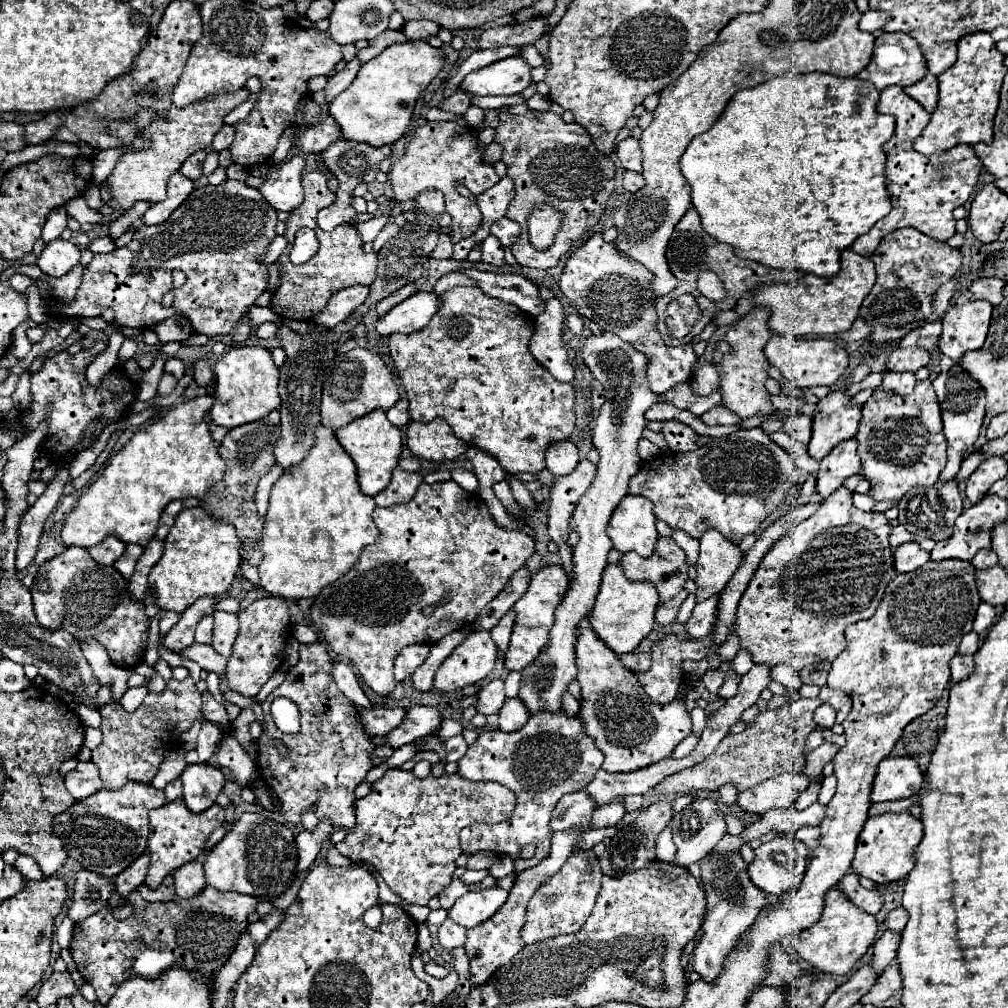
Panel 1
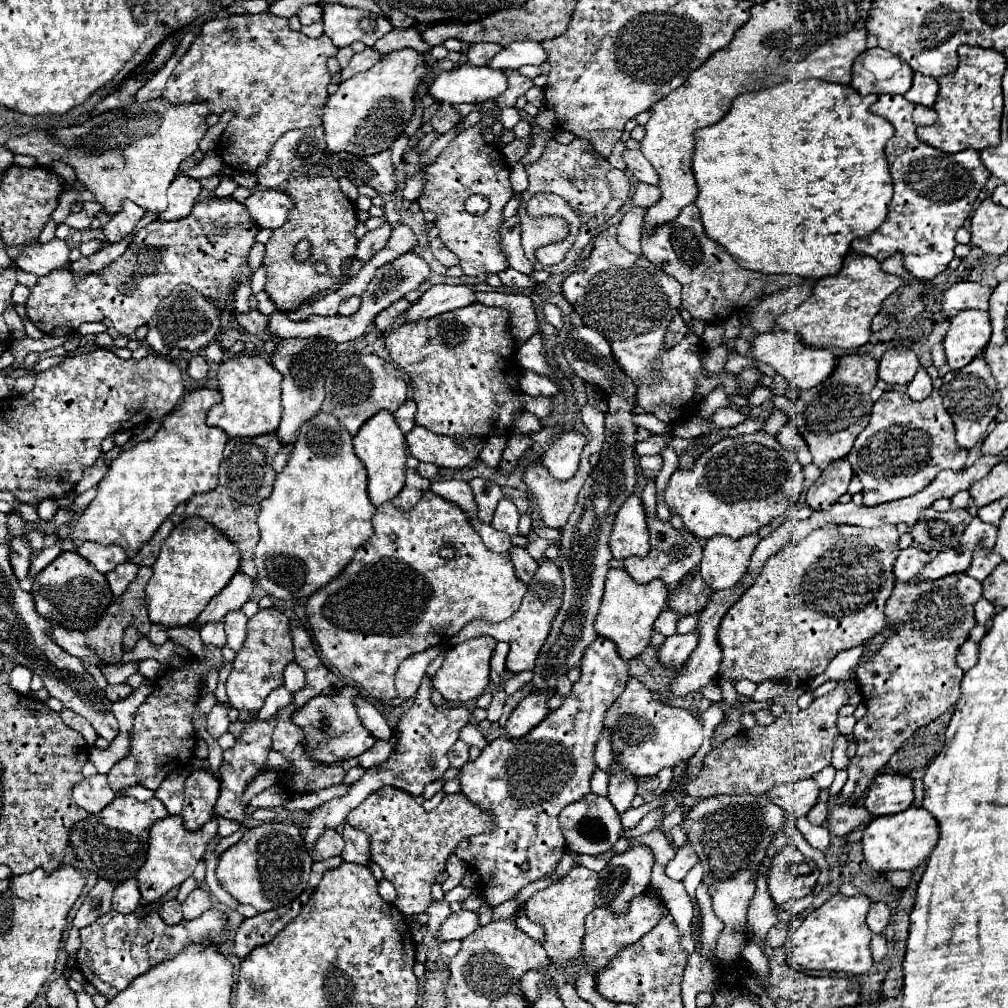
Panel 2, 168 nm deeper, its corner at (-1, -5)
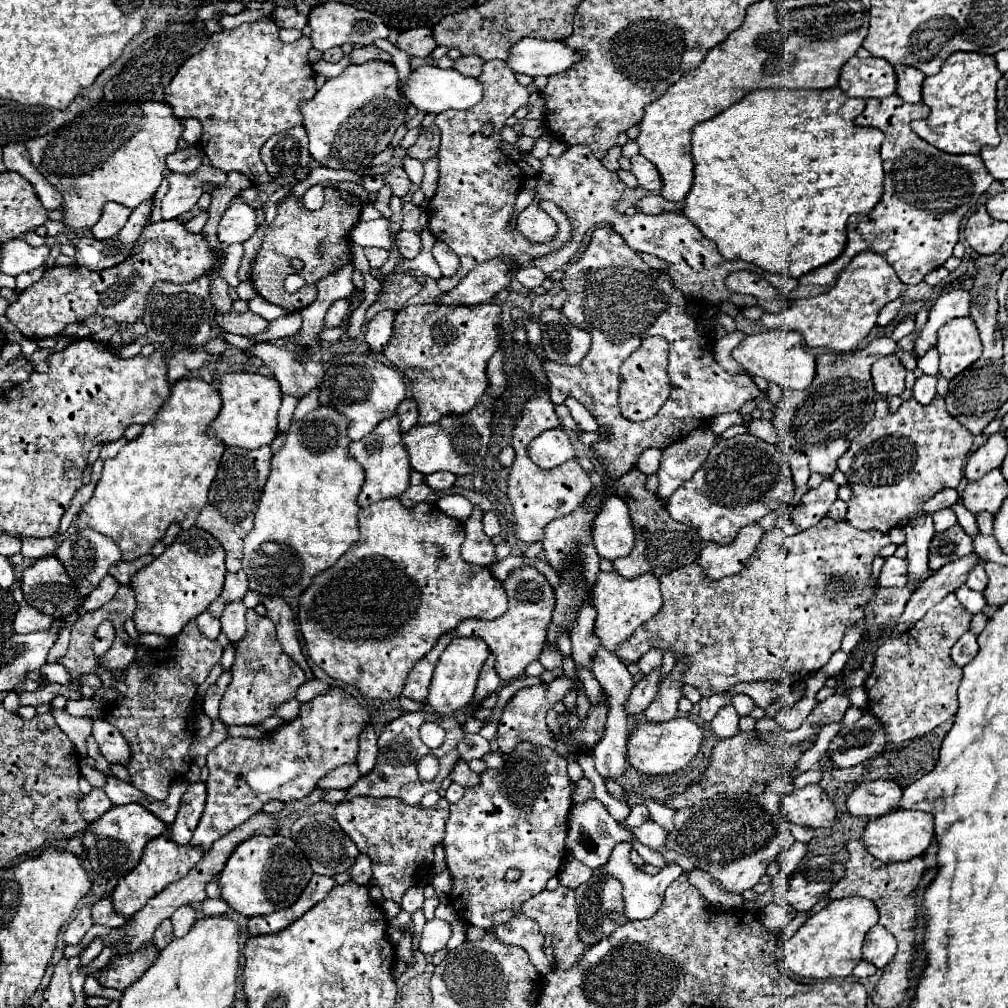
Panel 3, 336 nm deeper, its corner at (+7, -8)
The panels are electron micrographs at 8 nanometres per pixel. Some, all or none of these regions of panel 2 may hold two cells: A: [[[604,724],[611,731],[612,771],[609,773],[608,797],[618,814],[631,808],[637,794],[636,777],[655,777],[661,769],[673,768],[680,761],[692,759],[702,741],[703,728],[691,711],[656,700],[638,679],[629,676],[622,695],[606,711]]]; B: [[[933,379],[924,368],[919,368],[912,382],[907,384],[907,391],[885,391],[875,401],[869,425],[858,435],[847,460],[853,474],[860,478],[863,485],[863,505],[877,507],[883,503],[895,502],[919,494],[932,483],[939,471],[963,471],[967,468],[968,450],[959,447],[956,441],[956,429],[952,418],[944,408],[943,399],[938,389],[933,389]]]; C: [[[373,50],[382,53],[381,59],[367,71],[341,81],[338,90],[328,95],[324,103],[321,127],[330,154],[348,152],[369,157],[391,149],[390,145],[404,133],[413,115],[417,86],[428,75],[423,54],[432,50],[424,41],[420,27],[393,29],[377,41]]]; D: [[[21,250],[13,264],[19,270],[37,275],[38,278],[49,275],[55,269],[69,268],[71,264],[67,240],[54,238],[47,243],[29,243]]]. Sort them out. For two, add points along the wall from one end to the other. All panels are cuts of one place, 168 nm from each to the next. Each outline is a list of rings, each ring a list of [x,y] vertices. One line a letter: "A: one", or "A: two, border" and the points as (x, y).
A: two, border (613, 752), (616, 753), (617, 760), (629, 772), (637, 775)
B: two, border (933, 389), (922, 400), (914, 400), (905, 393)
C: two, border (382, 54), (407, 47), (422, 54)
D: one

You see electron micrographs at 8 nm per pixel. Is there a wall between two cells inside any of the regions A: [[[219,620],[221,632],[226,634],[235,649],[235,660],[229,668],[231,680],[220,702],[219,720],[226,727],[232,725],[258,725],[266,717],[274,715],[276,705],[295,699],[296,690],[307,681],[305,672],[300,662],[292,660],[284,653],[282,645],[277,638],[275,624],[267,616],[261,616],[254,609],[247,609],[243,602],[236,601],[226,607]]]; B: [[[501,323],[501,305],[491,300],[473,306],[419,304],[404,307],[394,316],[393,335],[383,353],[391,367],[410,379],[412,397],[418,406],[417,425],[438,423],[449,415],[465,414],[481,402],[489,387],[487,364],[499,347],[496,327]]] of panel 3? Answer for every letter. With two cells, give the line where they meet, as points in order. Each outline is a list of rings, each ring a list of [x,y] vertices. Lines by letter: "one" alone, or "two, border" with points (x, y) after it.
A: two, border (247, 609), (244, 614), (246, 622), (245, 634), (233, 645)
B: one

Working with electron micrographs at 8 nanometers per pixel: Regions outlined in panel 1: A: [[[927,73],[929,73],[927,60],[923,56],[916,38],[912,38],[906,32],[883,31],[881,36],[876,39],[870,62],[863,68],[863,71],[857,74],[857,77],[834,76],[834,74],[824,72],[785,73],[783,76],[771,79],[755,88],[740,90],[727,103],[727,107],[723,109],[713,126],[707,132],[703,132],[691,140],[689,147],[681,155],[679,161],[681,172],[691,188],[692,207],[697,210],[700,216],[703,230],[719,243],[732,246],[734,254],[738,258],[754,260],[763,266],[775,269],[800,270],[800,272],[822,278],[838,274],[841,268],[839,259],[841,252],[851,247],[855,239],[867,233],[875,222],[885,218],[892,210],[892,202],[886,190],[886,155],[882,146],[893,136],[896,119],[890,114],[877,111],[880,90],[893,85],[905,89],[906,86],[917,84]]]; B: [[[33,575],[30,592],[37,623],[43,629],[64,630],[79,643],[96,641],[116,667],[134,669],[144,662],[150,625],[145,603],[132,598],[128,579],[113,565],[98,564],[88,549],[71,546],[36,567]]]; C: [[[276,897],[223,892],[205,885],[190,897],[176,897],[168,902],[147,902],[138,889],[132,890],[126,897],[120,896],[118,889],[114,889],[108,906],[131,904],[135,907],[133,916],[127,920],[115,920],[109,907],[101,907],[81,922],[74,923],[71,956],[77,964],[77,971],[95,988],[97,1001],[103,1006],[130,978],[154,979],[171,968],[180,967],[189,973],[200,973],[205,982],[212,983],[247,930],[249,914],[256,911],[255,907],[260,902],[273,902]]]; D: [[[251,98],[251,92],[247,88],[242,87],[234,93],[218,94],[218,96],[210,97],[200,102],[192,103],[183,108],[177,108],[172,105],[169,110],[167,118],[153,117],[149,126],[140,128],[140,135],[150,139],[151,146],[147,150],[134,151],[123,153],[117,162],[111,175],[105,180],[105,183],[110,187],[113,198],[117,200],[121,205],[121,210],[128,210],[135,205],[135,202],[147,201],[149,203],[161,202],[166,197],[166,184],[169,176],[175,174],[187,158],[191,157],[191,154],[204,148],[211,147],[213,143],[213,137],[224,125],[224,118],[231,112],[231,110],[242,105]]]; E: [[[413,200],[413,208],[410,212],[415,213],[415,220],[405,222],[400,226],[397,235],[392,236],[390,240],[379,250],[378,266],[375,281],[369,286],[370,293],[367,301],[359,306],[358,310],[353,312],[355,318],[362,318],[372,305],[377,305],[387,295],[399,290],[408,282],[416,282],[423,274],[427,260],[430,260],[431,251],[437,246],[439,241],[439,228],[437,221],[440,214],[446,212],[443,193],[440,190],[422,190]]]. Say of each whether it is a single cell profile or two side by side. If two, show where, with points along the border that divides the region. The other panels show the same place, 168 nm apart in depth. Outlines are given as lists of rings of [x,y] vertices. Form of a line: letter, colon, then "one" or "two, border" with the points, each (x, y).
A: two, border (856, 77), (869, 81), (879, 91)
B: one
C: one
D: one
E: one

